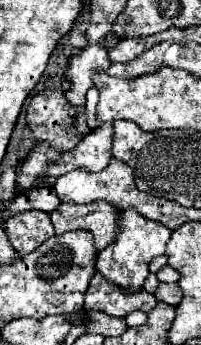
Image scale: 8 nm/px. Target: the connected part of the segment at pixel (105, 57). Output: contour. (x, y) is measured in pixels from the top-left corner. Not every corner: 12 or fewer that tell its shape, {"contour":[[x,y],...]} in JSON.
{"contour":[[113,35],[69,59],[65,99],[85,107],[91,77],[111,65]]}

